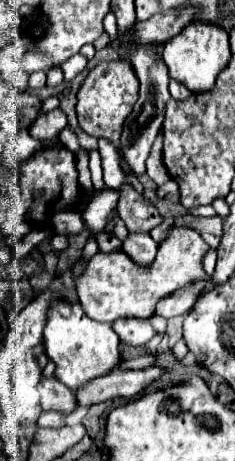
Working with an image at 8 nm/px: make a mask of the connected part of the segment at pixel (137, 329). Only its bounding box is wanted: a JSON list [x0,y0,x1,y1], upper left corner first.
[112,318,156,346]

